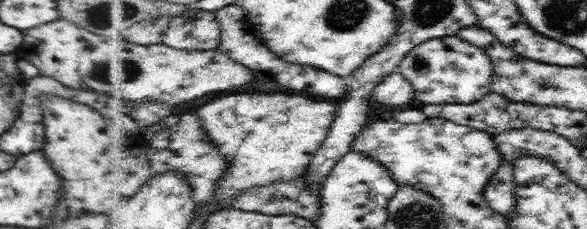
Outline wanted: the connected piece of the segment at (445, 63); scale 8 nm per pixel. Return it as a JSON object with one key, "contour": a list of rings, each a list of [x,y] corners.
{"contour":[[[459,36],[435,38],[420,45],[405,57],[399,71],[414,84],[416,103],[420,106],[482,101],[494,90],[496,78],[491,55]]]}

